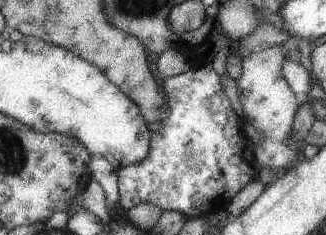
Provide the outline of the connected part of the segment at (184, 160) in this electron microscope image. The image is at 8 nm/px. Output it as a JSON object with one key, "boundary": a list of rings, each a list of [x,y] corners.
{"boundary":[[[210,62],[194,65],[186,72],[165,78],[162,83],[167,112],[161,128],[150,133],[149,152],[136,164],[116,168],[118,202],[123,211],[139,202],[150,203],[162,211],[176,211],[187,219],[200,218],[224,210],[246,184],[257,181],[258,166],[253,142],[246,136],[244,120],[240,119],[224,95],[224,90]]]}

